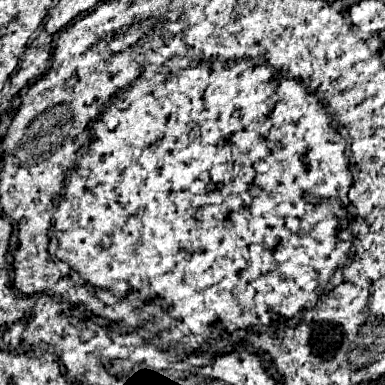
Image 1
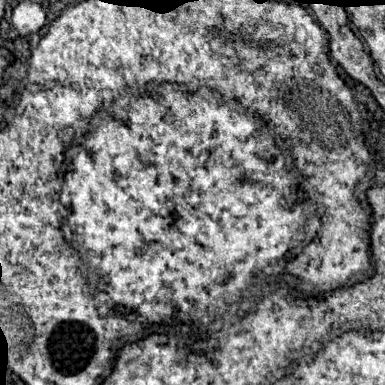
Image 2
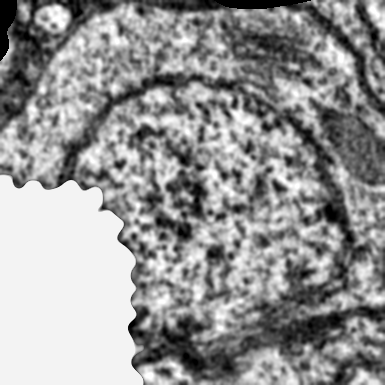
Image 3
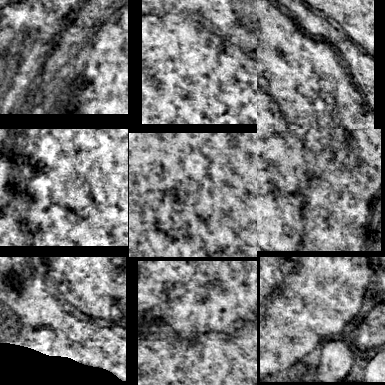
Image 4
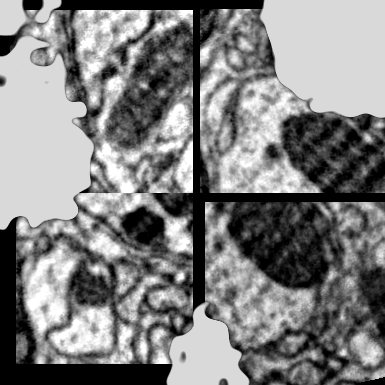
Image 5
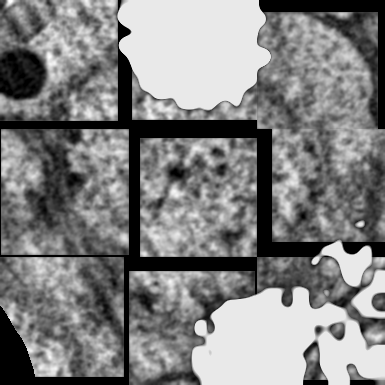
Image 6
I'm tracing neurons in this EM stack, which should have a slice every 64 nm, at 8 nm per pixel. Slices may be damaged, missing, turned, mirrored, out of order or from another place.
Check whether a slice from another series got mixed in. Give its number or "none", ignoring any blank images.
5

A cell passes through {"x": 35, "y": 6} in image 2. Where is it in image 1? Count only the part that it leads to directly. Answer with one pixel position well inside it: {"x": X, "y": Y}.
{"x": 369, "y": 15}

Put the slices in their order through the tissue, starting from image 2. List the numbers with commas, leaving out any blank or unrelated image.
2, 6, 3, 1, 4

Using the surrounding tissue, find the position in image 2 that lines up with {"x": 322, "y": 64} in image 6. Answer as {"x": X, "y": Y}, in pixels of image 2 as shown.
{"x": 84, "y": 45}

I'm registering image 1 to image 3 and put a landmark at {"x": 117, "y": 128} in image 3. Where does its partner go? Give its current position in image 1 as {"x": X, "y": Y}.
{"x": 298, "y": 117}

